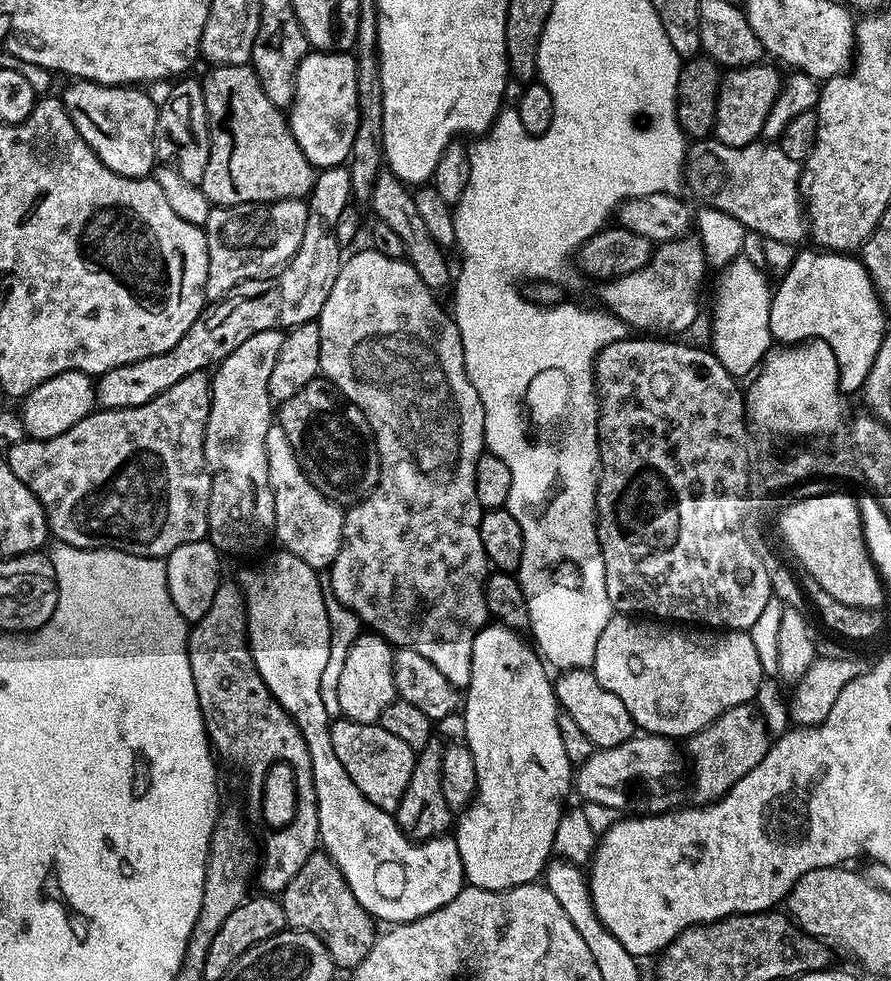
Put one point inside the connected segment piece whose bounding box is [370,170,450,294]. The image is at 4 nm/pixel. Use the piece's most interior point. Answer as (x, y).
(392, 202)

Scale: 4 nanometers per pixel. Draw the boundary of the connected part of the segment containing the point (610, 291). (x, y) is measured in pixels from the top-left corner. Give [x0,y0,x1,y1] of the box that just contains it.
[600,235,709,334]

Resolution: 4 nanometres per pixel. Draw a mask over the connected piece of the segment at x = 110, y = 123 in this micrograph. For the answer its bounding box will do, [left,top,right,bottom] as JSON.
[62,79,157,177]

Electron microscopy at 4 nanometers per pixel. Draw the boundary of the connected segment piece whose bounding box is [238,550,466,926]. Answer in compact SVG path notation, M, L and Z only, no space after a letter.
M276 550L269 560L241 574L238 587L244 594L244 611L248 614L248 649L252 651L258 674L262 674L262 682L266 682L270 694L280 703L282 710L290 714L306 742L318 806L319 843L323 851L336 863L348 889L369 916L377 921L389 920L387 923L392 926L405 924L446 906L446 902L450 902L466 887L462 858L458 854L455 839L433 838L419 842L408 839L396 824L395 815L382 811L374 806L374 802L366 799L362 790L350 782L350 774L346 774L342 762L338 762L338 754L334 754L332 724L319 693L321 675L329 659L331 646L330 624L324 601L326 588L320 585L316 576L319 576L317 569L306 566L302 558L294 558L294 554L283 550Z

